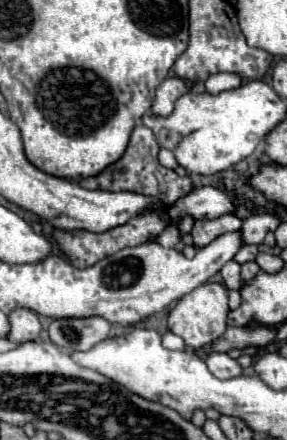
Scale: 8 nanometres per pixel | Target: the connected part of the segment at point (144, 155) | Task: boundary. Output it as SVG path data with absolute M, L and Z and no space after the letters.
M138 124L130 136L130 144L124 152L124 156L108 166L100 176L86 178L80 182L80 186L88 190L110 190L110 192L120 192L120 190L132 190L148 196L160 196L162 202L174 202L176 198L192 192L192 182L188 176L178 176L174 170L168 170L158 164L158 142L156 136L150 128Z

